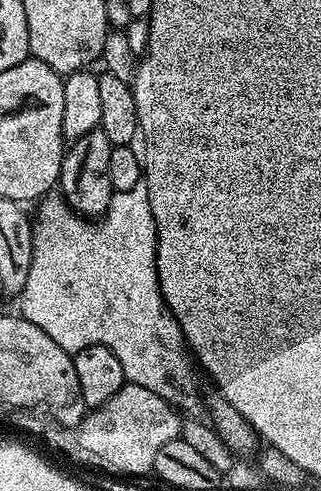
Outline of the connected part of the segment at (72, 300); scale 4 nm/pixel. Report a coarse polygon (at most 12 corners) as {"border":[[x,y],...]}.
{"border":[[146,185],[101,219],[40,200],[22,316],[202,407]]}

